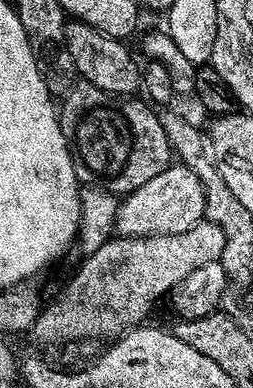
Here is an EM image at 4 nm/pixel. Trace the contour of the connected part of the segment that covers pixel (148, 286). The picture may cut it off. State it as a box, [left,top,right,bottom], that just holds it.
[29,219,225,355]

